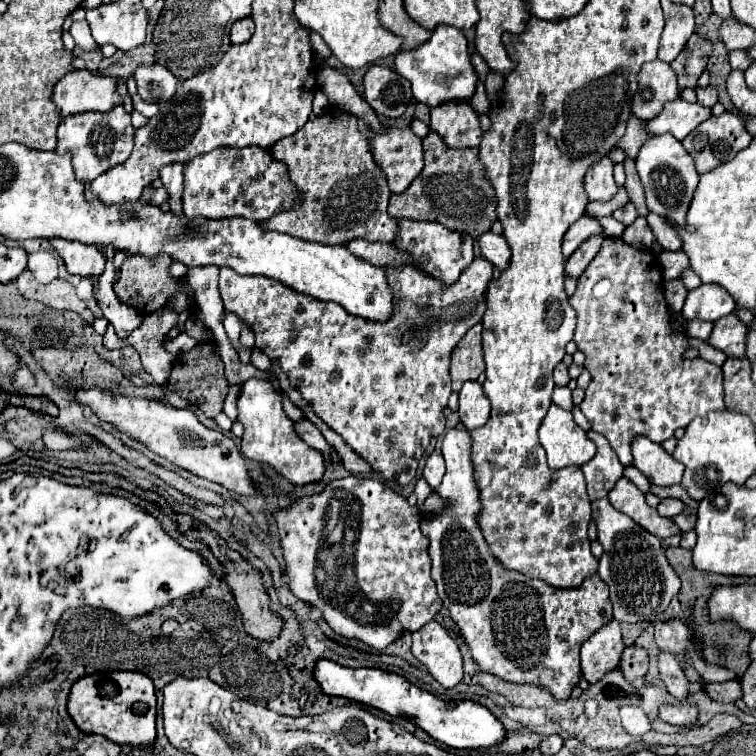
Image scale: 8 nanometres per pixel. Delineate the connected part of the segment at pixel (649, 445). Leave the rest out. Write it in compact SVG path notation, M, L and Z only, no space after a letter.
M643 436L633 442L635 466L651 480L655 486L675 486L681 484L683 464L675 462L671 454L665 452L661 444L655 444Z

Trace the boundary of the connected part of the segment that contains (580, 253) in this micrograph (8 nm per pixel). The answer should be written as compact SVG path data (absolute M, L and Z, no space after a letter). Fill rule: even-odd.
M591 236L591 240L587 240L587 244L581 244L571 258L565 262L565 272L571 278L579 278L583 274L583 270L587 268L587 264L595 258L595 254L599 252L601 244L603 244L605 236Z

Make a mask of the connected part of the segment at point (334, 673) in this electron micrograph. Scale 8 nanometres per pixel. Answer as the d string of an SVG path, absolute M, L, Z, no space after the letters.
M317 660L315 664L315 680L321 688L321 692L327 692L331 696L343 696L355 702L361 702L365 706L383 710L391 716L403 716L423 728L431 738L451 746L451 748L489 748L499 744L505 738L503 724L481 704L475 704L471 700L457 700L457 702L443 702L437 696L417 688L403 676L397 676L393 672L385 672L381 668L347 668L341 664L335 664L333 660Z

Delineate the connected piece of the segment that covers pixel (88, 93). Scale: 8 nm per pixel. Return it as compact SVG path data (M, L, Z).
M75 70L65 74L57 86L55 86L55 94L53 100L57 104L57 108L61 110L63 116L67 114L79 114L79 112L109 112L115 106L123 106L123 96L117 92L117 78L113 76L103 76L103 74L93 74L89 70Z

